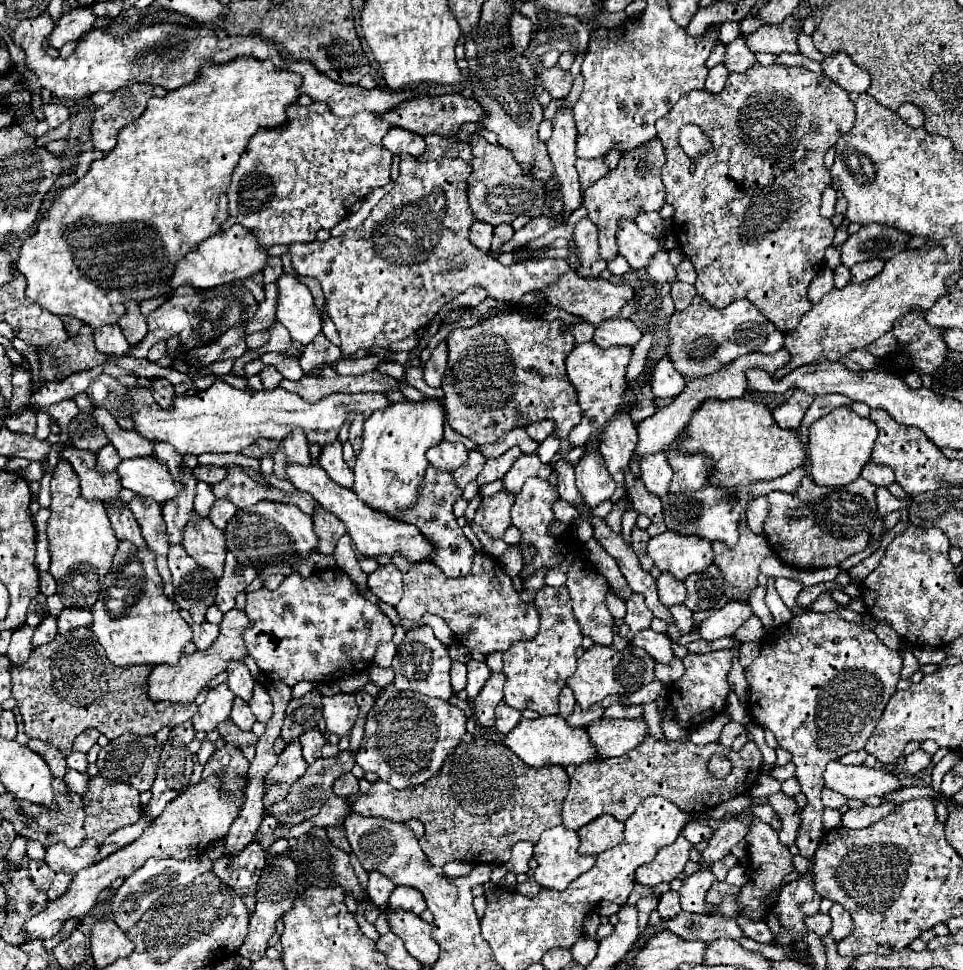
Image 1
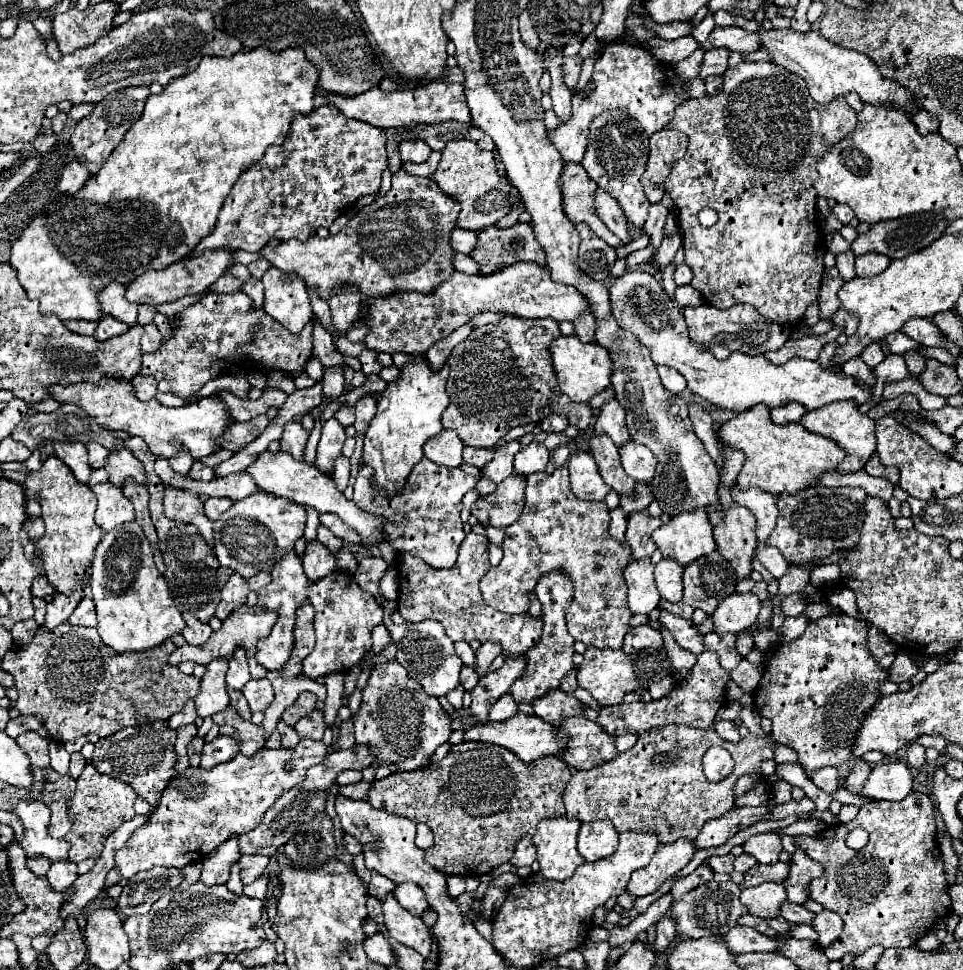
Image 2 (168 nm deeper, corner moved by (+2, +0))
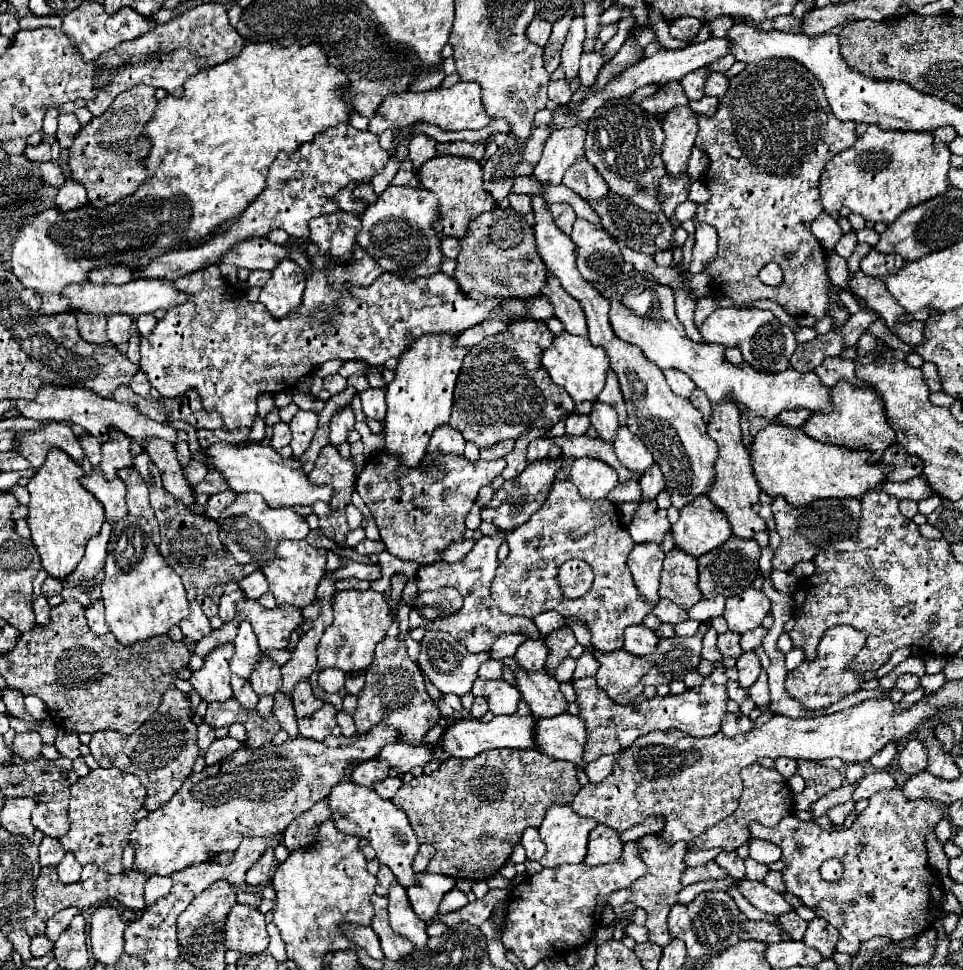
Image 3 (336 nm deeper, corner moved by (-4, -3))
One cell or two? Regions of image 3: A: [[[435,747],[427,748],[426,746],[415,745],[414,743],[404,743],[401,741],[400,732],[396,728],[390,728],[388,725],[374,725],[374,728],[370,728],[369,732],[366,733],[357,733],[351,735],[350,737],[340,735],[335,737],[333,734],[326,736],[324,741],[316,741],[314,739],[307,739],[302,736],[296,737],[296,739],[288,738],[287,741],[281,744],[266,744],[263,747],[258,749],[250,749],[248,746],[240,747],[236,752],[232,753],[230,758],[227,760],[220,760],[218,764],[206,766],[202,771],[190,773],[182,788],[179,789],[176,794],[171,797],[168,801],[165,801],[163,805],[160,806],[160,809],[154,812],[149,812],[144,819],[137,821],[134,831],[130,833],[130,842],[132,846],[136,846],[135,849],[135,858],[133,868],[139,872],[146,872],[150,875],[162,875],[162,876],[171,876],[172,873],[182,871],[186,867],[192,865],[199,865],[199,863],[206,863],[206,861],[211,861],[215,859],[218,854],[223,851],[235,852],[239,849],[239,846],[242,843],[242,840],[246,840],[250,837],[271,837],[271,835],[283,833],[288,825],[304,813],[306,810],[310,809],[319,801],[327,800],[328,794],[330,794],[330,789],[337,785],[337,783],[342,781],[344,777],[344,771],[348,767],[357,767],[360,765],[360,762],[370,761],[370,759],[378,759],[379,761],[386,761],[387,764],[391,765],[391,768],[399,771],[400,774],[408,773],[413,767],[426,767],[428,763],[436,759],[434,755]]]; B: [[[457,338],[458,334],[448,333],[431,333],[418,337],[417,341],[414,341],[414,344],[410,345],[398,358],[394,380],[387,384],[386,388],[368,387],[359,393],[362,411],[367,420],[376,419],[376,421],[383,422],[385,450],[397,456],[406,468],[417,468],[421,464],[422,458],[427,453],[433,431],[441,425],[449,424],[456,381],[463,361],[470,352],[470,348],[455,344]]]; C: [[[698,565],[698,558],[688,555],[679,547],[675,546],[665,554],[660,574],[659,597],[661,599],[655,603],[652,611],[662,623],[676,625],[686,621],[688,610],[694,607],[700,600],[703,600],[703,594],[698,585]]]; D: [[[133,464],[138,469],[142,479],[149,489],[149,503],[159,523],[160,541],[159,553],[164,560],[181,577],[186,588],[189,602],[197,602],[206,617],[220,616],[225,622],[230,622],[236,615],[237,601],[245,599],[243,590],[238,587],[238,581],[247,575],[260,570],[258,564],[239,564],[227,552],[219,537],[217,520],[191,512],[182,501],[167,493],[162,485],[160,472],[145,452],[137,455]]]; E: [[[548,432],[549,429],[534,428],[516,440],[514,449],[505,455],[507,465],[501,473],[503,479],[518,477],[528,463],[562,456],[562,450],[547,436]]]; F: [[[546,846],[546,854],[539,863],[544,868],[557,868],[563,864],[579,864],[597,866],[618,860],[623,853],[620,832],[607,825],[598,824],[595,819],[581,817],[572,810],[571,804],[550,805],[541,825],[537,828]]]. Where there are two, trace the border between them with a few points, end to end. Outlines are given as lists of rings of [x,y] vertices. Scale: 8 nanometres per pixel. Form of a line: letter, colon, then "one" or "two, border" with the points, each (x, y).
A: two, border (400, 741), (386, 744), (376, 757)
B: two, border (386, 388), (384, 394), (386, 412), (383, 422)
C: two, border (661, 598), (669, 598), (687, 612)
D: two, border (236, 582), (228, 582), (223, 587), (219, 596), (217, 615)
E: two, border (546, 436), (535, 438), (527, 446), (526, 459), (529, 462)
F: two, border (598, 824), (588, 834), (586, 854), (583, 861)

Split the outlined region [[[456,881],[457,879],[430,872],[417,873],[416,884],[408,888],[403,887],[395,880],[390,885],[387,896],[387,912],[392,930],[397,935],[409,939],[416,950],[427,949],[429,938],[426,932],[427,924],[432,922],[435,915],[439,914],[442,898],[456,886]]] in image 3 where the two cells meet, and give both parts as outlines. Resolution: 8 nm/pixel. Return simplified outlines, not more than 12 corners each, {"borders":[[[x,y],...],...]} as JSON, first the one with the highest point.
{"borders":[[[417,873],[407,888],[417,917],[432,922],[456,881],[438,873]],[[389,887],[387,912],[392,930],[416,950],[427,949],[427,922],[417,917],[407,888]]]}

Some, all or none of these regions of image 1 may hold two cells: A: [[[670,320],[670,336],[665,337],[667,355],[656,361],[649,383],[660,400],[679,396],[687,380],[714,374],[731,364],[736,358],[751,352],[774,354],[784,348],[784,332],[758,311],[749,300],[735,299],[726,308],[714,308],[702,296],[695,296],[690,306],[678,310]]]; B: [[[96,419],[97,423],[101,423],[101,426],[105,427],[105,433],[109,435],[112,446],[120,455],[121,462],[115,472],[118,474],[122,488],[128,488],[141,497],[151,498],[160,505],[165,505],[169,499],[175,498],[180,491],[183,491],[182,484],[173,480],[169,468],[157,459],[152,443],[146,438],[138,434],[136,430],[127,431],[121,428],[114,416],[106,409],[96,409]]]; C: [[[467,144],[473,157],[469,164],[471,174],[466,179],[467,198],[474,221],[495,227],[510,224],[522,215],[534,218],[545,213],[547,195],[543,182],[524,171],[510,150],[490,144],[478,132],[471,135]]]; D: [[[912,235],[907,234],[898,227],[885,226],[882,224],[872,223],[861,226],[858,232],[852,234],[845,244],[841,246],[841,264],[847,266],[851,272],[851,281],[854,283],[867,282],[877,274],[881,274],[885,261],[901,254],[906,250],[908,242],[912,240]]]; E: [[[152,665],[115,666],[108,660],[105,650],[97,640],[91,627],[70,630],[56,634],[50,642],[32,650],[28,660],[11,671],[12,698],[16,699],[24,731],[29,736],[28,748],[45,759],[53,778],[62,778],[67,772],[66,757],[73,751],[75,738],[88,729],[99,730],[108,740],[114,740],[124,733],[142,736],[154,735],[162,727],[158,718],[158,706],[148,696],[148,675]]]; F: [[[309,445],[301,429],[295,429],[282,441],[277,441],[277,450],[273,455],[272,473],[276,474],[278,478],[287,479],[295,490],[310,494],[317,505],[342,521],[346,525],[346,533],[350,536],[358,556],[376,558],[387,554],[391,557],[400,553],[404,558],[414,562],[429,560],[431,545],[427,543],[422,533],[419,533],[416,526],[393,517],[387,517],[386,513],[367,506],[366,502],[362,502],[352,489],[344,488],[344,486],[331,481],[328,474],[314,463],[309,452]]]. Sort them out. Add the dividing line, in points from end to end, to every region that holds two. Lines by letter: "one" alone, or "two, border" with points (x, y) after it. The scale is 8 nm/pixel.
A: two, border (668, 355), (675, 369), (686, 381)
B: two, border (155, 456), (138, 456), (121, 459)
C: one
D: two, border (884, 261), (872, 258), (860, 261), (848, 268)
E: two, border (31, 739), (37, 738), (51, 743), (64, 756)
F: two, border (313, 462), (308, 465), (290, 463), (284, 469), (287, 478)

